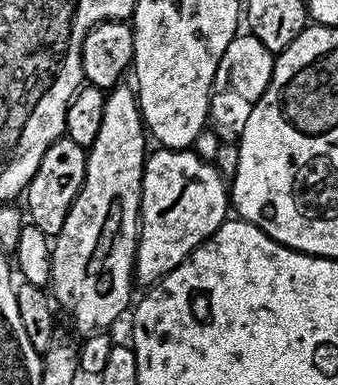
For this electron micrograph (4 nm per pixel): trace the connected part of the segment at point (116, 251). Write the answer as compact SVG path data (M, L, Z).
M120 84L107 94L105 116L101 116L101 132L97 132L97 140L93 140L93 144L87 150L87 167L85 168L85 180L81 184L81 192L77 192L77 196L69 208L69 212L65 216L65 224L61 224L61 232L54 235L51 242L50 293L53 295L54 301L61 307L61 310L61 305L63 305L64 312L71 317L72 324L80 330L80 335L83 336L103 332L111 328L107 326L113 325L123 313L126 315L133 302L133 297L131 298L131 286L133 287L133 279L135 277L135 253L139 247L139 209L141 208L141 196L143 195L143 163L149 154L149 145L147 146L149 140L145 135L143 116L139 112L139 99L136 91L130 85L128 86L127 84Z

